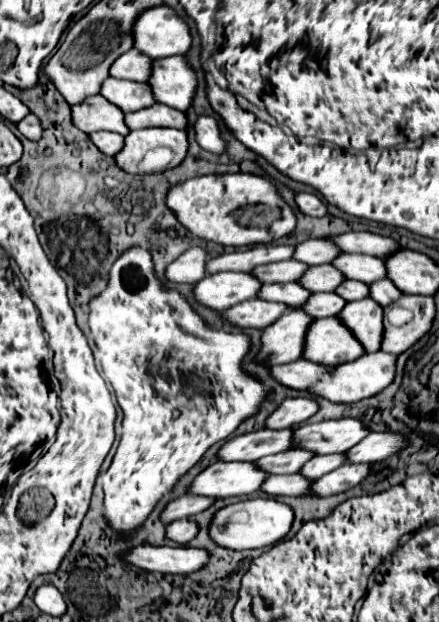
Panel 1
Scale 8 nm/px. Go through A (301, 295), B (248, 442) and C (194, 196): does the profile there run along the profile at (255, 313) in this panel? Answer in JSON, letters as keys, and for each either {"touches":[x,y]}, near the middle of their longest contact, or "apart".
{"A":{"touches":[275,301]},"B":"apart","C":"apart"}

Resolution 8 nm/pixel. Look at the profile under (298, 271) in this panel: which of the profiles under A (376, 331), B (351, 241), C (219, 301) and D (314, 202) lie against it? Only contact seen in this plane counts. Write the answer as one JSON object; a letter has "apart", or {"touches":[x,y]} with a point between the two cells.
{"A":"apart","B":"apart","C":{"touches":[257,277]},"D":"apart"}

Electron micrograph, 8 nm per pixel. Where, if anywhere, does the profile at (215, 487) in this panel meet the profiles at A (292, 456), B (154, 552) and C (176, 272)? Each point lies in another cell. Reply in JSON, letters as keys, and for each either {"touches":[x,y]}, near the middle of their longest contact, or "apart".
{"A":{"touches":[262,469]},"B":"apart","C":"apart"}

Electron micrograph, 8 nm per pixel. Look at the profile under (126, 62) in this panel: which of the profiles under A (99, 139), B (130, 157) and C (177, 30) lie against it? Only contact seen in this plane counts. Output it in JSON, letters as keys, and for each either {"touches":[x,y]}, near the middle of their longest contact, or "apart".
{"A":"apart","B":"apart","C":{"touches":[142,53]}}

